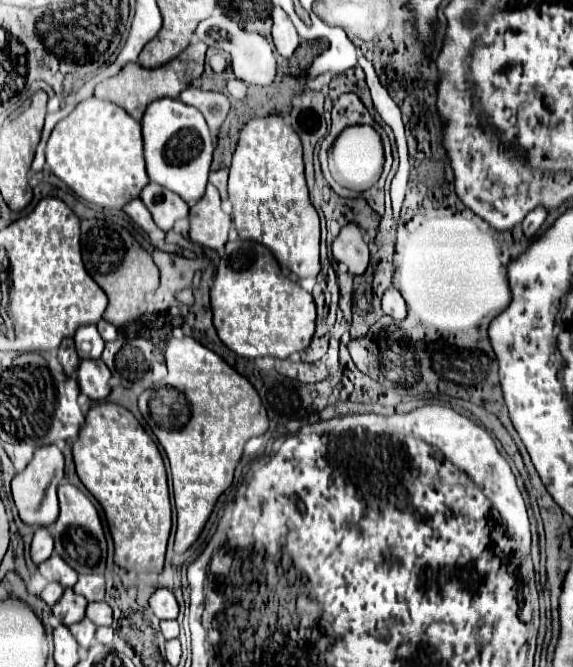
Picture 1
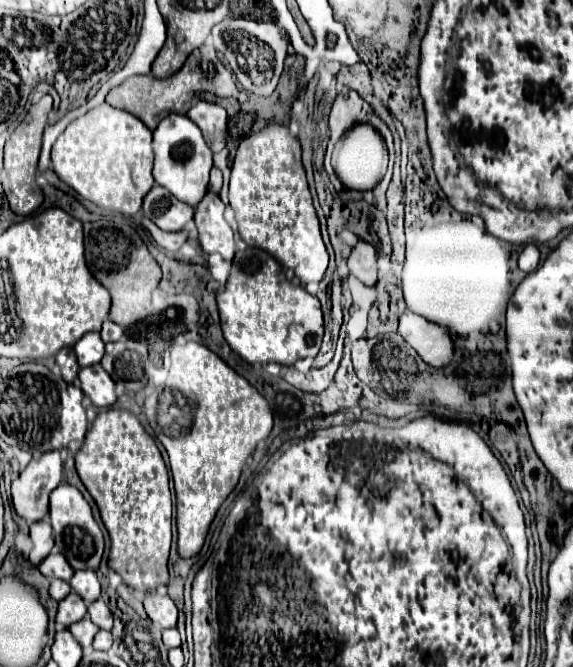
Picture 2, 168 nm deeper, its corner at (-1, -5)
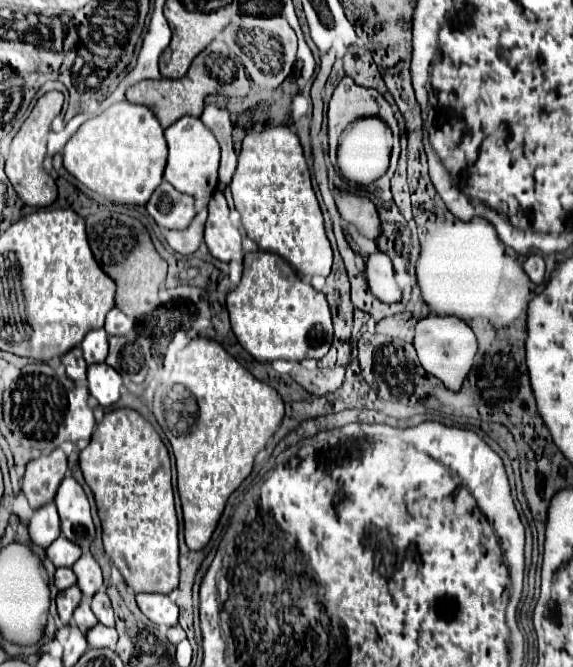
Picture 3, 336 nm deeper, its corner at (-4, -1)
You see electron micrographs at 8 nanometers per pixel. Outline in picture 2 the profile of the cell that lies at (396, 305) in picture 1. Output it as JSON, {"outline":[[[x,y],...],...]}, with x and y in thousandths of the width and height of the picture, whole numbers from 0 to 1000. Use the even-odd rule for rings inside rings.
{"outline":[[[712,465],[698,474],[695,498],[747,549],[778,552],[789,543],[792,513],[778,489],[750,483]]]}

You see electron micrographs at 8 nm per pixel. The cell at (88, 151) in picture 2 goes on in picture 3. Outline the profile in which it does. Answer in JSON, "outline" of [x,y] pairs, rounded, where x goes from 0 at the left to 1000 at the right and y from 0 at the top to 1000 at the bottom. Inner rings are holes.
{"outline":[[[204,153],[173,174],[145,183],[110,222],[110,249],[124,264],[131,264],[141,276],[169,288],[173,294],[187,297],[190,303],[229,309],[257,306],[267,285],[284,270],[288,240],[291,240],[291,213],[284,207],[284,192],[277,189],[271,171],[260,162],[229,153]]]}

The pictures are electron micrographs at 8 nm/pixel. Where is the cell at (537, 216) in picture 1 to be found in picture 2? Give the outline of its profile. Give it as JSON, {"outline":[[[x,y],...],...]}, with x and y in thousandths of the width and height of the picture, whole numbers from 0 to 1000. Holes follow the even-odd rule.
{"outline":[[[918,366],[908,387],[904,387],[904,402],[921,411],[939,402],[939,393],[942,393],[942,378],[939,378],[935,366]]]}

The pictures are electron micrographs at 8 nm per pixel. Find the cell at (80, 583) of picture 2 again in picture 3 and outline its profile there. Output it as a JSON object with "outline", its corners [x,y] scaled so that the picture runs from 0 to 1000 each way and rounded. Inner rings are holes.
{"outline":[[[148,828],[131,846],[127,846],[127,858],[134,864],[134,879],[141,882],[148,897],[159,897],[176,879],[180,879],[180,867],[176,867],[176,852],[166,843],[166,837],[159,834],[159,828]]]}

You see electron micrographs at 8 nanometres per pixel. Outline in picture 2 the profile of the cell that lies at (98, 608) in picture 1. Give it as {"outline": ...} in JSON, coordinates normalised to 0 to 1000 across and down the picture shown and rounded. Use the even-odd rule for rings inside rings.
{"outline":[[[178,897],[164,900],[164,906],[154,909],[154,924],[178,945],[195,945],[195,918],[188,915],[188,909],[182,906]]]}

